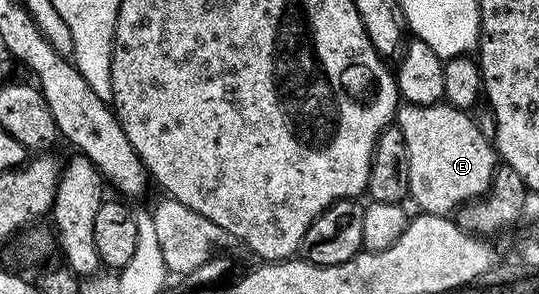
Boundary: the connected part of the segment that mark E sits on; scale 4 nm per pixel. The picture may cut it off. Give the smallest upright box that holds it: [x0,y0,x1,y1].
[397,102,497,216]

